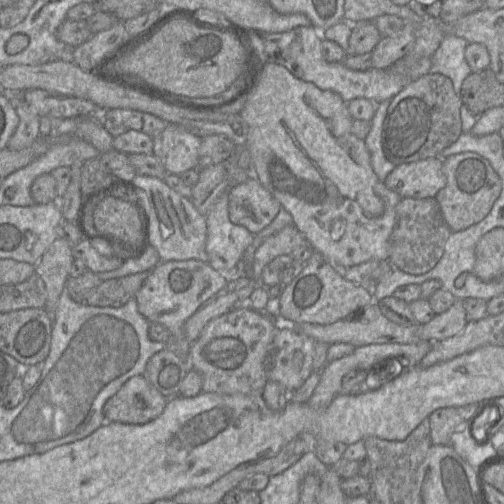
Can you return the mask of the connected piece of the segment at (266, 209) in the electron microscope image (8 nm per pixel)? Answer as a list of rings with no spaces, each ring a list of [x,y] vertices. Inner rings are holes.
[[[254,176],[229,190],[230,221],[245,227],[253,235],[267,227],[278,215],[280,208],[280,203]]]

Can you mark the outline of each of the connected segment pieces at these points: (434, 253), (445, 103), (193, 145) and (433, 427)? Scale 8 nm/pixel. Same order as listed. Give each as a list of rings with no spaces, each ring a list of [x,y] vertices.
[[[401,198],[396,206],[396,221],[389,237],[389,262],[394,269],[421,275],[433,269],[442,258],[451,230],[434,198]]]
[[[428,73],[409,83],[391,99],[382,129],[382,148],[387,160],[394,165],[440,157],[441,152],[452,145],[462,132],[460,108],[463,102],[454,91],[450,78],[440,73]]]
[[[168,124],[153,137],[153,155],[167,173],[181,175],[198,168],[198,150],[202,137],[184,127]]]
[[[475,403],[462,407],[440,408],[429,416],[432,445],[450,445],[452,434],[460,427],[488,412],[490,404]]]

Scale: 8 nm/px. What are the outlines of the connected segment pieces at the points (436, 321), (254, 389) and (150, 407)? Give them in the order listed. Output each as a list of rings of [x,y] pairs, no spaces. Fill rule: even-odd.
[[[455,300],[448,310],[435,315],[428,323],[419,325],[419,339],[429,342],[442,341],[462,332],[467,324],[462,300]]]
[[[249,305],[208,322],[190,347],[191,369],[201,375],[202,391],[222,395],[262,396],[268,382],[263,362],[276,329],[273,318]]]
[[[144,375],[129,378],[104,405],[106,422],[146,424],[165,409],[168,398],[156,390]]]

